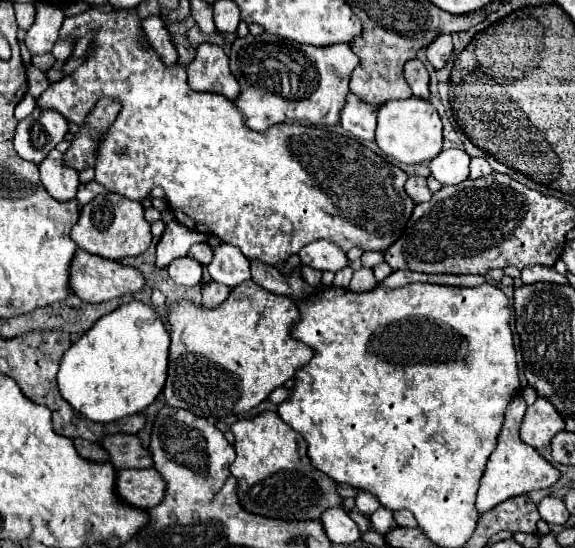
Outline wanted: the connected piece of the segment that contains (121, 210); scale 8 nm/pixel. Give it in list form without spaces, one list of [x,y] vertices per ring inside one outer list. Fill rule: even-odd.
[[[120,193],[96,195],[88,205],[84,205],[78,223],[70,231],[70,237],[80,249],[112,261],[120,261],[130,255],[142,255],[152,241],[150,223],[144,219],[142,203],[120,197]]]

